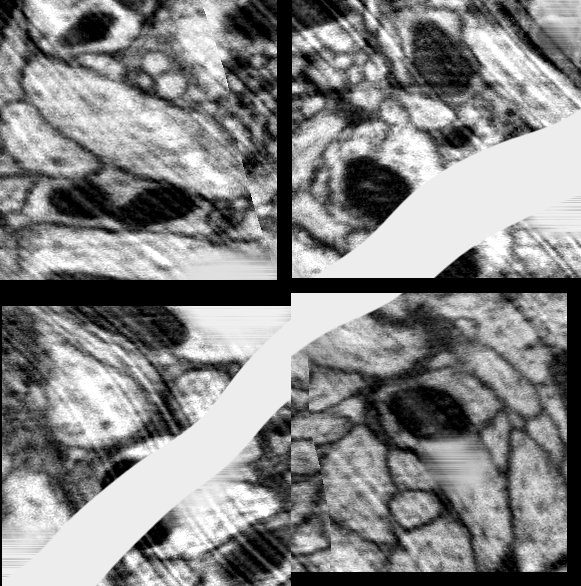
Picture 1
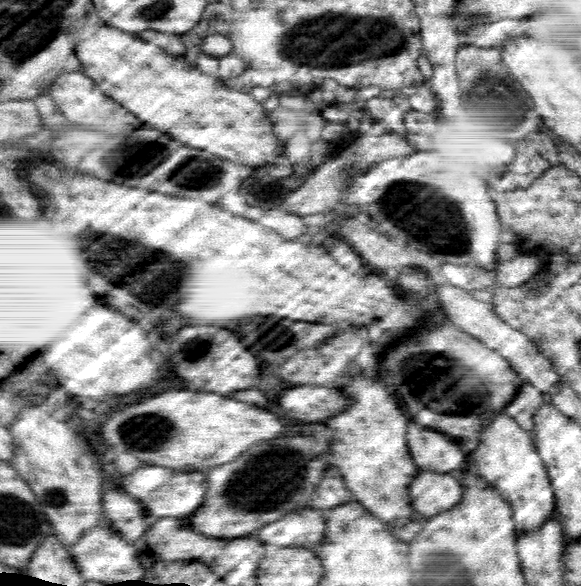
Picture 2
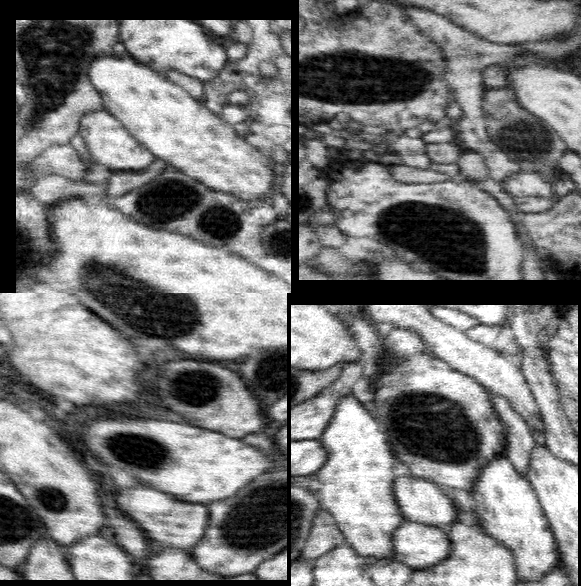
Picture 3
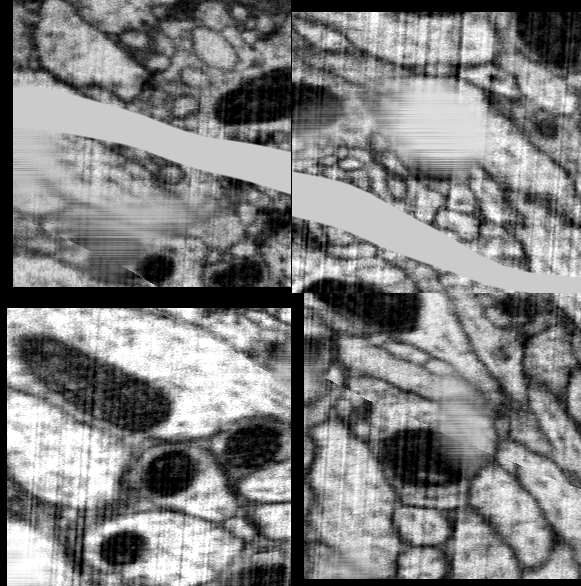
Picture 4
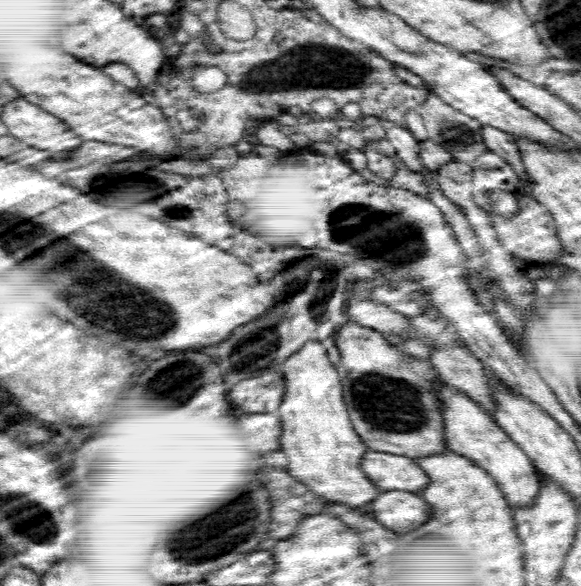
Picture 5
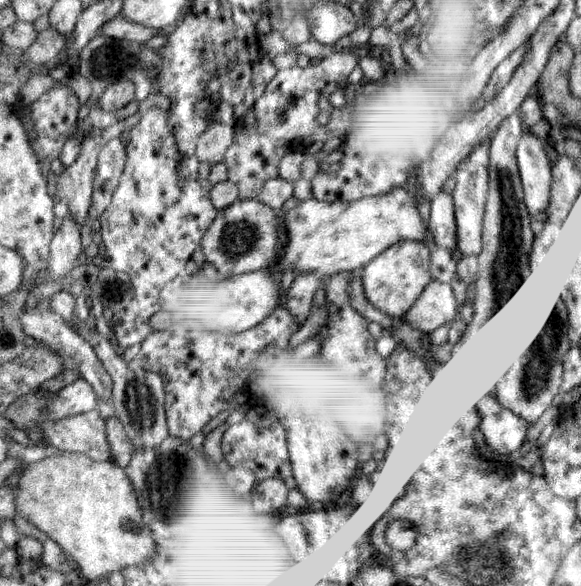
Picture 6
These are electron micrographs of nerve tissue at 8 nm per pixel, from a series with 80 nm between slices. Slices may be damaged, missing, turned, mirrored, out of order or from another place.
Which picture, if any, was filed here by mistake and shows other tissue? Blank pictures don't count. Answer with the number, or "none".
6

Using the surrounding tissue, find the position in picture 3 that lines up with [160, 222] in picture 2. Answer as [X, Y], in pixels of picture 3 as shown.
[181, 271]

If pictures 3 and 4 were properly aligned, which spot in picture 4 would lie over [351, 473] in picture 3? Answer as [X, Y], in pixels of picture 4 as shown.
[352, 509]

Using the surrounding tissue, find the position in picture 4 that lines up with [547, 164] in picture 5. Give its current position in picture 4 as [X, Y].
[515, 194]

